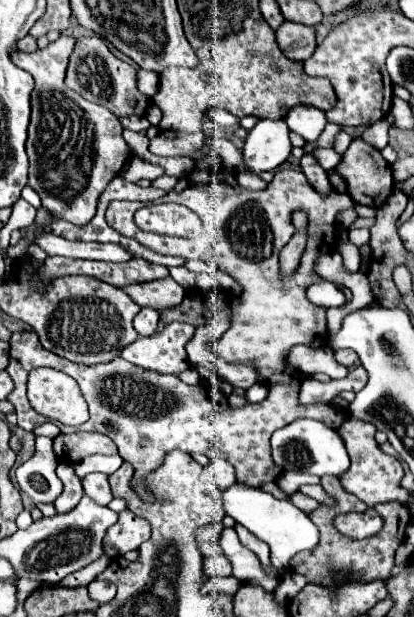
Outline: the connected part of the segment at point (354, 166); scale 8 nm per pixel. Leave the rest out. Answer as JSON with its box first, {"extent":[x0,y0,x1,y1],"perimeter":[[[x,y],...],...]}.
{"extent":[335,139,393,207],"perimeter":[[[353,139],[335,171],[343,177],[347,193],[355,199],[355,203],[381,207],[393,193],[391,167],[379,151],[363,139]]]}

